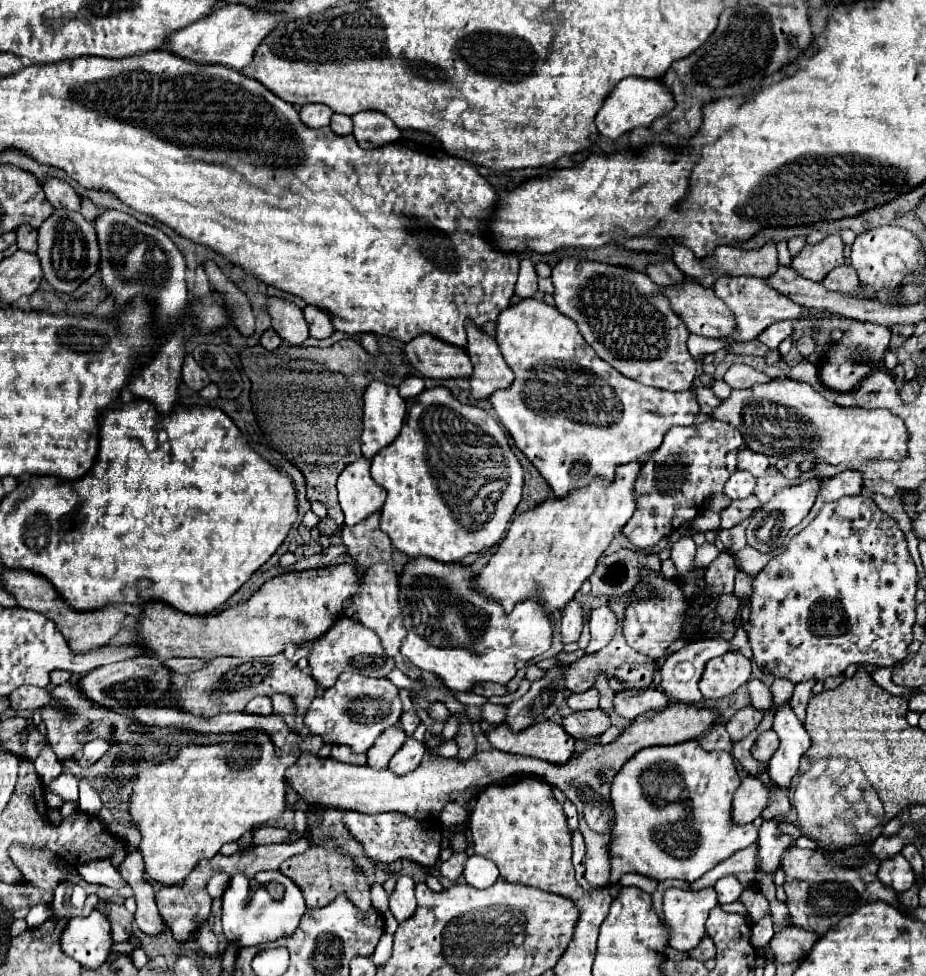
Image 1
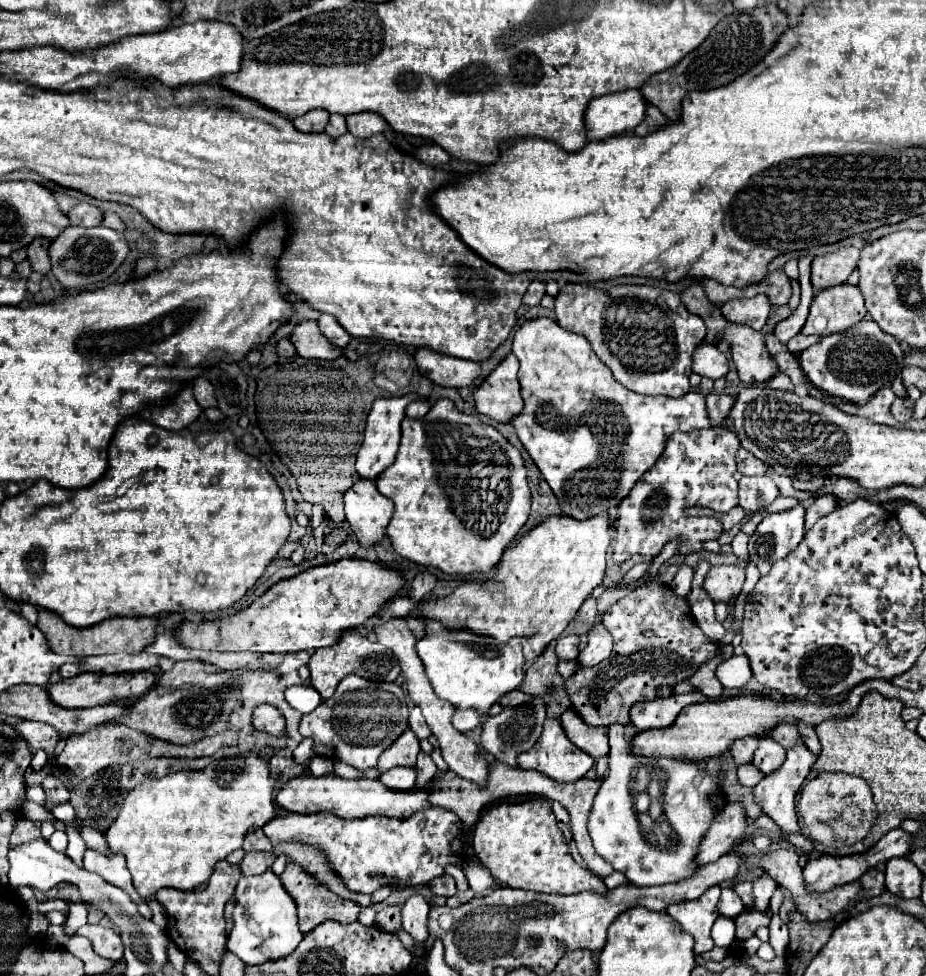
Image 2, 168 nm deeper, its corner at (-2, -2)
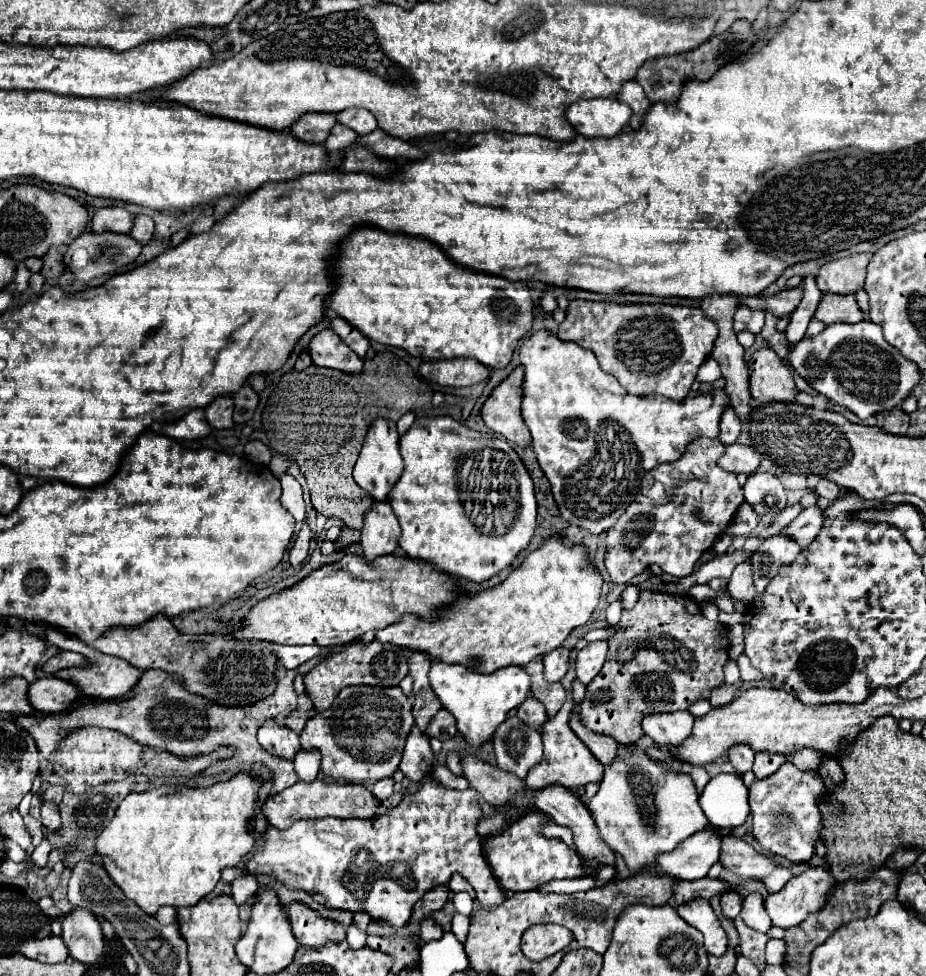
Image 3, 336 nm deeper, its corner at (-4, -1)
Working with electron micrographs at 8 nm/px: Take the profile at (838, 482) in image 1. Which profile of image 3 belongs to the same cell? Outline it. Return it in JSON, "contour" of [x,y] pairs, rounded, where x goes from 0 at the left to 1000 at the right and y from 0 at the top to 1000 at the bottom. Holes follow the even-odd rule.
{"contour":[[[870,519],[847,544],[844,548],[851,548],[853,552],[860,552],[860,556],[868,563],[873,560],[873,556],[877,556],[877,552],[881,552],[886,540],[890,536],[888,530],[888,522],[886,519]]]}

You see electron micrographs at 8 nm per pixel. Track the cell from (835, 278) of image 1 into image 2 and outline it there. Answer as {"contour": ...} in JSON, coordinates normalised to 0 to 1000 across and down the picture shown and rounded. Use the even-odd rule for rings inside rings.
{"contour":[[[905,291],[879,303],[875,324],[864,341],[868,344],[893,344],[922,334],[933,328],[933,324],[935,314],[929,295],[920,291]]]}

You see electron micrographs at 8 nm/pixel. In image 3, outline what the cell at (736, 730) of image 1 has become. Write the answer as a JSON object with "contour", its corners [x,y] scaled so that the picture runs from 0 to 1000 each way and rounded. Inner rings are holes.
{"contour":[[[790,763],[786,767],[788,774],[788,782],[795,788],[795,792],[806,792],[812,788],[812,780],[814,780],[814,769],[808,763]]]}

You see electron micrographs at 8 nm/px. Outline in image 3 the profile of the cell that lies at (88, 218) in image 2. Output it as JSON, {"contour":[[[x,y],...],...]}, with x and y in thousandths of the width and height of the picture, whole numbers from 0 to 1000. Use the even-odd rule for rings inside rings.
{"contour":[[[110,212],[99,222],[99,235],[104,239],[125,237],[138,241],[145,233],[145,220],[134,212]]]}

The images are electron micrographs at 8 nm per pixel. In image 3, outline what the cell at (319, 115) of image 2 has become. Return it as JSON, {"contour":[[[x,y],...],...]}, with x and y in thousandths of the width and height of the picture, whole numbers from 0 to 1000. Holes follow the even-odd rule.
{"contour":[[[330,116],[313,130],[313,136],[328,147],[348,149],[356,138],[361,126],[363,120],[359,116]]]}

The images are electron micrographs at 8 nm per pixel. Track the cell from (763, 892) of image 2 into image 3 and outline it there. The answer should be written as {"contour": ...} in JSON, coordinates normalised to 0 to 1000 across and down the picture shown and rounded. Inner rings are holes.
{"contour":[[[812,915],[803,921],[803,927],[801,927],[801,942],[808,950],[816,952],[816,954],[823,954],[823,956],[829,956],[829,952],[834,950],[832,942],[829,942],[829,935],[825,933],[825,921],[819,917],[819,915]]]}

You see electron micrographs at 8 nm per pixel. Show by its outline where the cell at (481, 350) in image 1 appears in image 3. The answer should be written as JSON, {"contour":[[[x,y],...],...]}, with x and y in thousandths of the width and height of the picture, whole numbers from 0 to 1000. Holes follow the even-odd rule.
{"contour":[[[557,376],[549,388],[544,388],[521,417],[523,433],[546,452],[555,452],[562,458],[572,458],[572,442],[564,429],[564,388],[566,376]]]}

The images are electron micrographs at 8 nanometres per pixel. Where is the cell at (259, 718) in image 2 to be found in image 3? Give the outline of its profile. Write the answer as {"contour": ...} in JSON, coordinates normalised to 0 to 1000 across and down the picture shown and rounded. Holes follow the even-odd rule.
{"contour":[[[287,739],[281,747],[279,747],[279,761],[294,774],[298,776],[305,776],[305,778],[311,778],[315,780],[320,776],[320,772],[324,772],[324,757],[322,753],[307,745],[307,743],[300,743],[298,739]]]}

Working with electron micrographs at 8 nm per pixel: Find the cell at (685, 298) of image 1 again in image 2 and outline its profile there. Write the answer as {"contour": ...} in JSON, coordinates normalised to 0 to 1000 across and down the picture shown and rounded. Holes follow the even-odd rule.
{"contour":[[[786,330],[784,336],[778,340],[775,348],[788,352],[790,369],[801,391],[827,391],[840,381],[840,375],[832,367],[825,344],[821,340],[810,338],[808,334]]]}

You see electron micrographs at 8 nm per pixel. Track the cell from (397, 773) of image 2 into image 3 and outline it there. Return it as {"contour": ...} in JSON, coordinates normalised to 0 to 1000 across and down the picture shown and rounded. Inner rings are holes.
{"contour":[[[413,798],[413,800],[406,800],[400,806],[400,810],[402,810],[402,815],[406,815],[408,821],[415,821],[423,815],[423,804],[425,804],[425,798]]]}

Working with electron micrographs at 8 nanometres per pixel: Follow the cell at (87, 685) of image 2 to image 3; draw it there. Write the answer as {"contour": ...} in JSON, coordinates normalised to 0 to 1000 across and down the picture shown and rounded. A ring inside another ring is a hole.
{"contour":[[[56,692],[41,694],[39,700],[32,700],[30,704],[30,718],[41,731],[67,731],[84,716],[84,712],[86,710],[78,700]]]}

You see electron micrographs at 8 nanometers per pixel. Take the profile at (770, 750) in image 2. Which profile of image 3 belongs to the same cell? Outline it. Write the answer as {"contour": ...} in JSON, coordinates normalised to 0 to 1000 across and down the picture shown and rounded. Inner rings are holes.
{"contour":[[[816,772],[812,792],[816,794],[816,798],[825,798],[825,796],[838,792],[840,786],[842,786],[847,780],[849,780],[847,774],[838,774],[838,772]]]}

